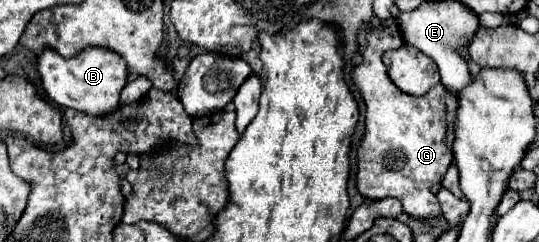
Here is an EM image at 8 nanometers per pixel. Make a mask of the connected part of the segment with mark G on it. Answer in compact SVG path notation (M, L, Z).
M386 20L386 24L374 26L370 30L370 34L366 36L366 40L368 42L362 50L362 64L352 68L352 80L366 104L366 120L364 120L366 130L360 140L360 146L356 150L356 164L358 164L356 188L368 200L382 200L388 196L398 198L404 206L404 212L410 214L412 218L418 218L418 220L436 218L436 216L440 216L440 204L438 204L438 198L430 192L430 188L434 184L440 184L448 166L452 164L452 142L454 142L454 136L452 136L454 130L452 130L452 122L448 122L446 102L444 102L446 88L442 88L442 84L438 84L428 94L416 98L416 96L408 96L408 94L400 92L392 84L388 74L384 72L382 54L390 48L400 48L400 44L404 44L396 20Z

